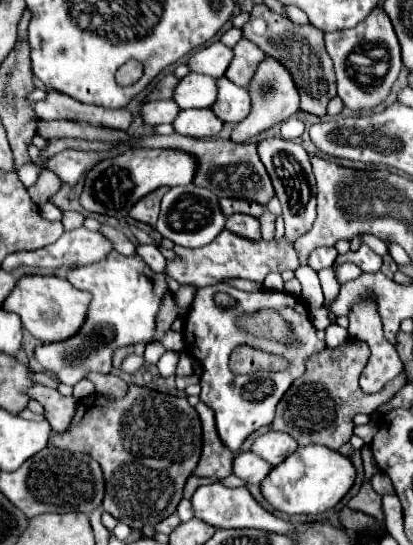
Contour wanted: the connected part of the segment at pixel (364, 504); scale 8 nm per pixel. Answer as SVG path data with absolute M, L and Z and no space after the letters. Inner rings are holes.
M365 481L359 489L359 493L347 503L351 509L359 509L371 517L375 517L383 525L383 513L381 513L381 495L371 487L369 481Z

